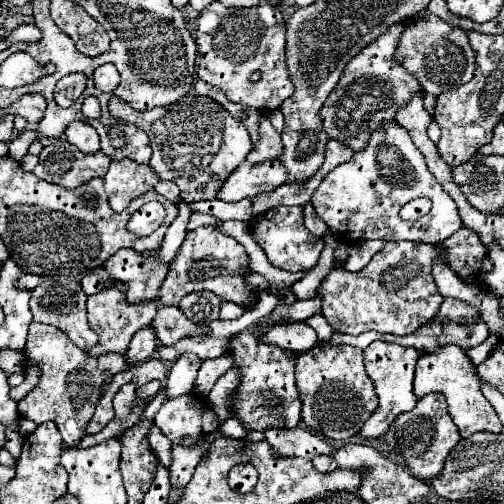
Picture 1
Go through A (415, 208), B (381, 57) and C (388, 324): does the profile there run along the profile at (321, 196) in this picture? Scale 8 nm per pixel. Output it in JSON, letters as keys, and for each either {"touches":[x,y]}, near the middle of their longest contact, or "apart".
{"A":{"touches":[412,200]},"B":{"touches":[372,134]},"C":{"touches":[414,241]}}

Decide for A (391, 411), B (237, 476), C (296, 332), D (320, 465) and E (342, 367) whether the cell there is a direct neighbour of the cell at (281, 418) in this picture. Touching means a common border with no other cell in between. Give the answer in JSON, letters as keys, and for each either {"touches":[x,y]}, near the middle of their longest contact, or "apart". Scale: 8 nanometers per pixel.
{"A":"apart","B":"apart","C":{"touches":[276,343]},"D":"apart","E":{"touches":[297,387]}}

